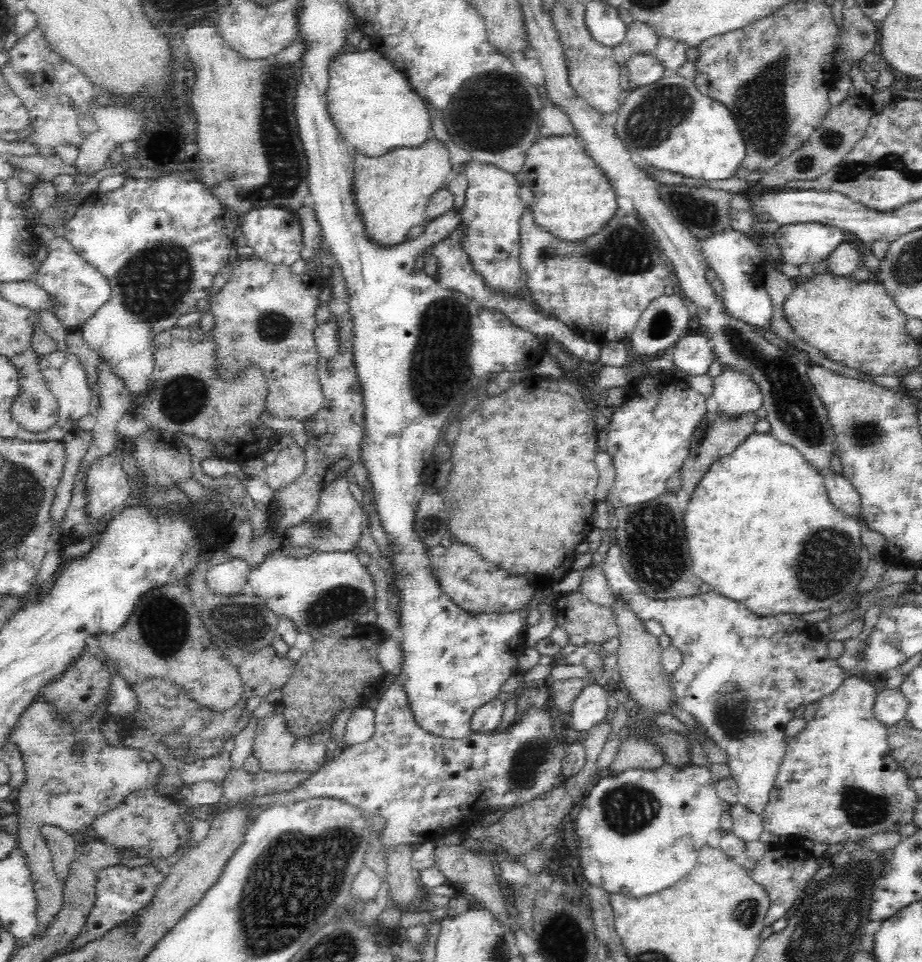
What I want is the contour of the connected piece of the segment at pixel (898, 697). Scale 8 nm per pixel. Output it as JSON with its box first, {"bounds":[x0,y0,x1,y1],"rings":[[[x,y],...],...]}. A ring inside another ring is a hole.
{"bounds":[873,689,905,727],"rings":[[[885,689],[877,693],[873,704],[874,718],[884,727],[891,727],[904,719],[905,696],[898,689]]]}

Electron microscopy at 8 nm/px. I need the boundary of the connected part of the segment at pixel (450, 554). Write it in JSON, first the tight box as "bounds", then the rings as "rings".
{"bounds":[435,542,535,614],"rings":[[[453,542],[435,566],[441,590],[451,598],[452,603],[466,612],[479,614],[506,613],[524,608],[530,604],[535,589],[532,581],[521,574],[508,572],[484,561],[470,546]]]}

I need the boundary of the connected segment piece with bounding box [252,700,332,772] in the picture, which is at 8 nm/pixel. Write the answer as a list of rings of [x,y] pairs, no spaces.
[[[282,700],[274,702],[275,709],[257,722],[252,753],[260,759],[262,770],[284,772],[289,770],[316,771],[330,759],[326,745],[332,741],[332,724],[325,732],[310,739],[296,740],[285,728]]]

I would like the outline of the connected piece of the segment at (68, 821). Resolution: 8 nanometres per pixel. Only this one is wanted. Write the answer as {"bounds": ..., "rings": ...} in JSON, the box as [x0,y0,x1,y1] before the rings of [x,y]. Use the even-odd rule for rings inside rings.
{"bounds":[9,696,164,939],"rings":[[[39,696],[10,734],[9,740],[20,747],[26,771],[26,778],[18,788],[17,847],[29,870],[37,904],[37,925],[29,939],[38,939],[38,936],[46,934],[63,906],[63,886],[55,875],[51,852],[38,828],[42,824],[51,824],[71,835],[76,832],[89,835],[90,823],[99,814],[116,808],[132,791],[154,788],[164,772],[160,761],[142,760],[138,751],[130,746],[109,745],[100,729],[102,712],[106,712],[106,704],[73,734],[54,721],[50,706],[43,696]],[[79,747],[80,751],[74,750]]]}

